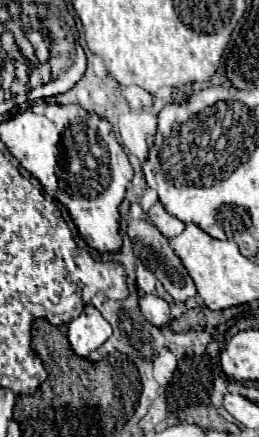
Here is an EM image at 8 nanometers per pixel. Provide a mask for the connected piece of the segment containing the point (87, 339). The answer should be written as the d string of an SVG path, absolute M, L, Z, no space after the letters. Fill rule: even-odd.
M91 304L85 306L85 310L81 312L79 318L69 322L67 338L69 338L75 354L79 354L83 358L87 358L91 350L97 350L109 336L111 336L109 322Z

